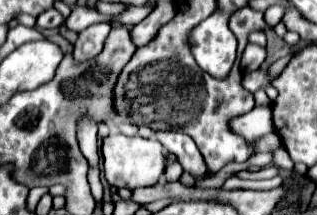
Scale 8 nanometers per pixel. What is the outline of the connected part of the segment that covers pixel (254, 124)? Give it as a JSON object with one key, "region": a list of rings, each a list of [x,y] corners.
{"region":[[[255,105],[249,113],[241,115],[239,119],[231,121],[233,131],[239,131],[239,135],[243,135],[249,141],[255,141],[257,137],[263,137],[273,129],[273,115],[271,109],[267,105]]]}

